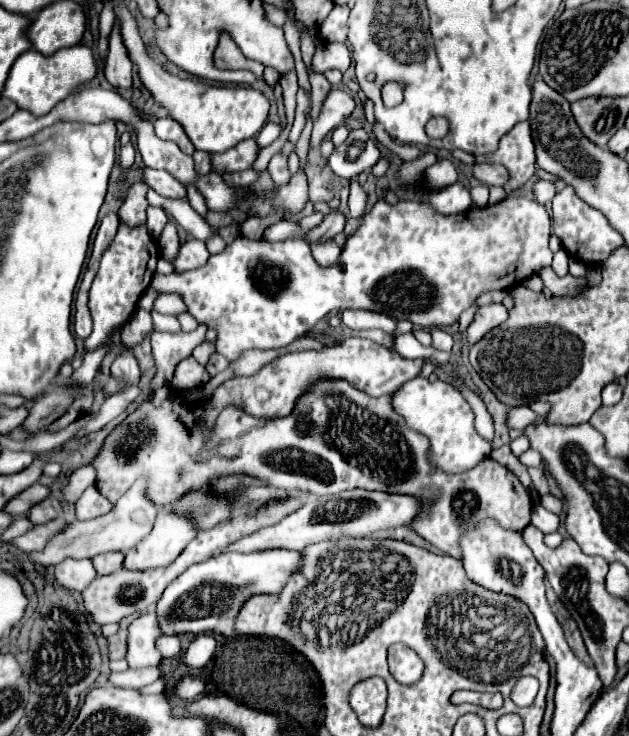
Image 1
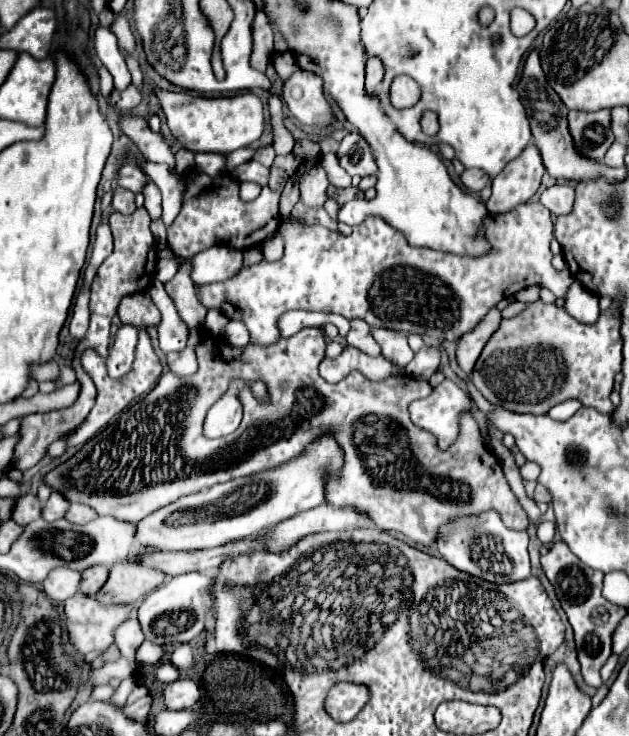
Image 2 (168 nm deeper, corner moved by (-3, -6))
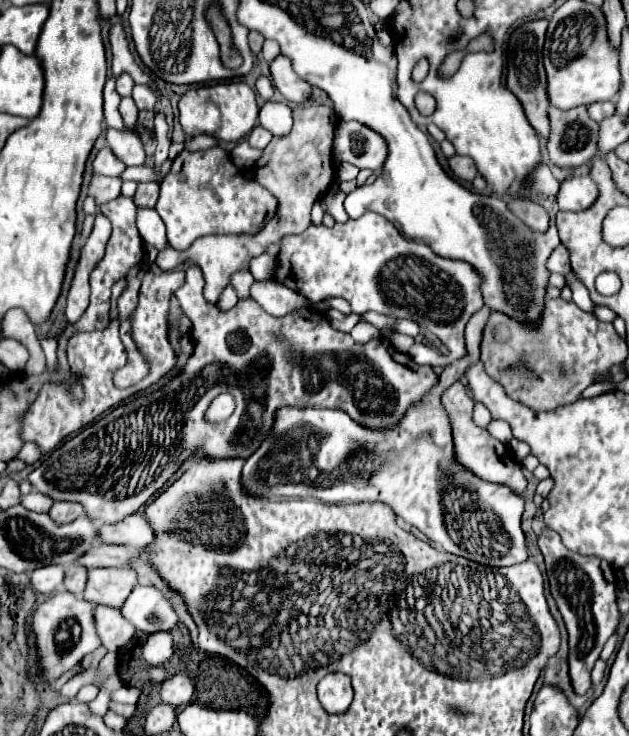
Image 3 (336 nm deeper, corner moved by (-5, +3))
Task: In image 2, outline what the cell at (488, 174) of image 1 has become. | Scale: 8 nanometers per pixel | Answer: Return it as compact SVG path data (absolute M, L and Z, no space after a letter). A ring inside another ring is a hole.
M477 168L465 170L465 172L461 174L461 182L463 182L463 186L469 188L471 192L479 192L481 188L485 188L485 186L489 184L487 176L485 176L481 170L477 170Z

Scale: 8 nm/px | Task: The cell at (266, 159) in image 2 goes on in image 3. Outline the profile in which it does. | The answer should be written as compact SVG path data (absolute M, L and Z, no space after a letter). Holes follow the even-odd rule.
M257 125L257 129L253 129L249 135L249 145L255 149L265 149L265 145L269 145L271 139L273 135L267 129L263 129L261 125Z

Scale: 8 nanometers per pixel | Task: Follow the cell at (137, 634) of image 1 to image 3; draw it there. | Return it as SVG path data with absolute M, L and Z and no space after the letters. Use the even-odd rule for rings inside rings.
M97 605L95 621L97 621L97 631L103 645L113 653L125 647L137 633L137 629L133 629L133 625L129 625L129 621L121 617L121 609L115 609L115 607Z

